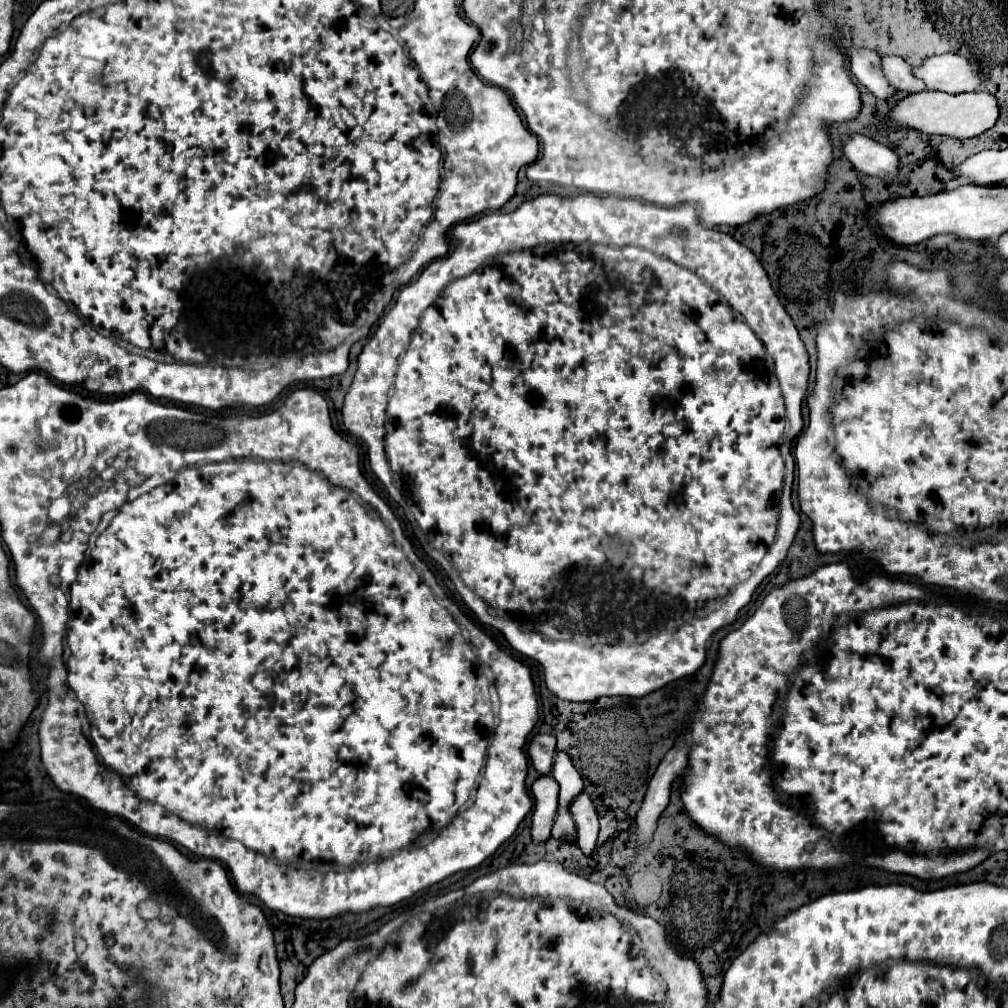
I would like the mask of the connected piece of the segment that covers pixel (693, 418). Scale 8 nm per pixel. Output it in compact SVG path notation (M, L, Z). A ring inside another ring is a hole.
M540 195L532 201L522 203L512 213L488 213L474 221L460 223L450 231L450 251L444 257L432 261L418 275L416 281L402 287L394 307L384 315L376 333L370 337L370 341L364 345L362 353L358 355L358 371L354 375L350 391L346 393L346 401L342 407L342 421L344 421L344 427L354 437L366 443L370 467L376 473L376 477L386 485L390 497L396 497L400 505L405 501L416 523L420 525L418 527L424 531L423 534L428 535L428 537L416 535L424 551L430 555L430 543L432 543L438 551L448 555L452 565L460 571L462 579L458 577L458 571L452 565L442 563L456 591L460 593L464 603L476 613L476 617L484 625L498 629L506 637L512 649L542 665L544 683L554 697L562 701L572 701L572 703L584 703L584 701L590 703L590 701L598 701L600 697L644 697L680 677L694 675L706 661L704 645L710 639L710 635L716 629L732 623L736 613L752 599L752 593L760 585L760 581L784 561L788 547L800 525L800 517L794 511L792 499L790 499L795 462L792 456L793 445L790 444L803 429L802 403L808 393L808 377L810 377L808 353L804 349L804 343L800 339L800 333L792 317L788 315L778 295L774 293L764 267L748 247L740 245L730 235L704 229L698 223L696 205L680 203L678 207L656 207L656 205L640 203L636 199L618 199L618 197L578 195L572 199L562 199L558 195ZM584 241L610 245L610 247L634 245L634 247L648 249L656 255L662 255L666 259L654 259L650 265L646 265L648 269L644 269L642 273L638 269L636 249L630 253L628 251L622 253L616 249L612 255L612 249L600 251L600 247L596 245L574 245ZM540 243L566 243L566 245L544 245L540 249L532 249ZM608 263L632 263L634 267L632 271L624 271L622 277L618 277L616 281L608 283L610 279ZM388 393L390 393L390 419L386 421ZM384 421L386 421L386 453L384 453ZM769 548L772 559L762 561L762 557L766 555ZM478 595L486 603L480 601ZM702 605L710 607L710 615L688 621L692 609L700 609ZM506 611L512 613L514 617L526 617L536 625L552 623L560 633L564 633L564 637L568 635L578 643L546 639L534 628L529 629L517 620L505 618Z

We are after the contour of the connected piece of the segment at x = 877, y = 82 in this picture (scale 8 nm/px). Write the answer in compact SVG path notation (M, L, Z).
M854 47L848 49L848 59L852 75L878 99L888 99L892 93L896 93L896 89L882 75L878 55L874 51L864 47Z

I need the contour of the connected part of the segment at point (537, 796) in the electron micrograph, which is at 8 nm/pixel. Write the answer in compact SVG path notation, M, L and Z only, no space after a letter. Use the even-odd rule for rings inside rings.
M538 777L532 785L532 793L532 839L536 843L544 843L550 839L550 827L558 807L558 783L552 777Z

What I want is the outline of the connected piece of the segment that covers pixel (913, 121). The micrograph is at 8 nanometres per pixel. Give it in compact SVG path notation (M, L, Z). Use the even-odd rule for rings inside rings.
M922 91L904 97L888 113L886 129L914 129L928 135L948 135L954 139L968 139L990 129L998 119L998 103L986 91L948 95L940 91Z

